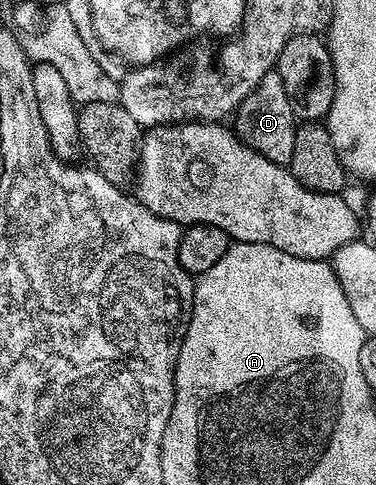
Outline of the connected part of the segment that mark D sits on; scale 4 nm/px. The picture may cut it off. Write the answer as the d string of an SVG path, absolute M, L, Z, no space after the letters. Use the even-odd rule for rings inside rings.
M272 69L256 84L256 88L242 102L236 111L238 123L232 129L246 145L251 146L260 156L272 160L278 166L289 167L292 152L296 148L296 132L299 123L294 116L294 102L284 88L277 69Z

